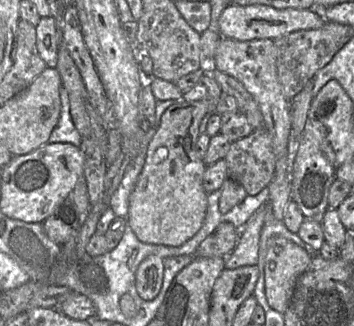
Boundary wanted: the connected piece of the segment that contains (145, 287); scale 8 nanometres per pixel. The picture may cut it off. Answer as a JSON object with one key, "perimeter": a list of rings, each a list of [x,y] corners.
{"perimeter":[[[147,256],[137,267],[135,286],[138,295],[146,301],[153,300],[159,293],[164,272],[164,259],[156,256]]]}

